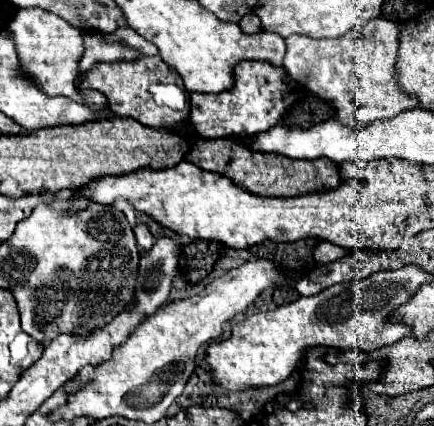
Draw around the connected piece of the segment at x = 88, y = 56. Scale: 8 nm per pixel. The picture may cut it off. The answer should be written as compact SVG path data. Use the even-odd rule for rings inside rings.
M84 32L84 58L80 60L80 72L90 70L98 62L116 62L116 60L132 60L140 54L134 48L128 48L124 44L108 44L102 40L100 32Z

